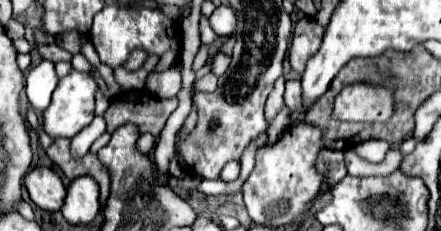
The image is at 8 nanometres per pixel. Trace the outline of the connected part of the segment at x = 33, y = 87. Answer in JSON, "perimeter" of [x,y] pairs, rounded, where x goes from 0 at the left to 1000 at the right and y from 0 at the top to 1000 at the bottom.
{"perimeter":[[[98,260],[88,286],[70,294],[61,329],[61,416],[79,476],[98,485],[111,459],[116,407],[129,381],[129,355],[134,338],[125,320],[125,286],[116,260]]]}

